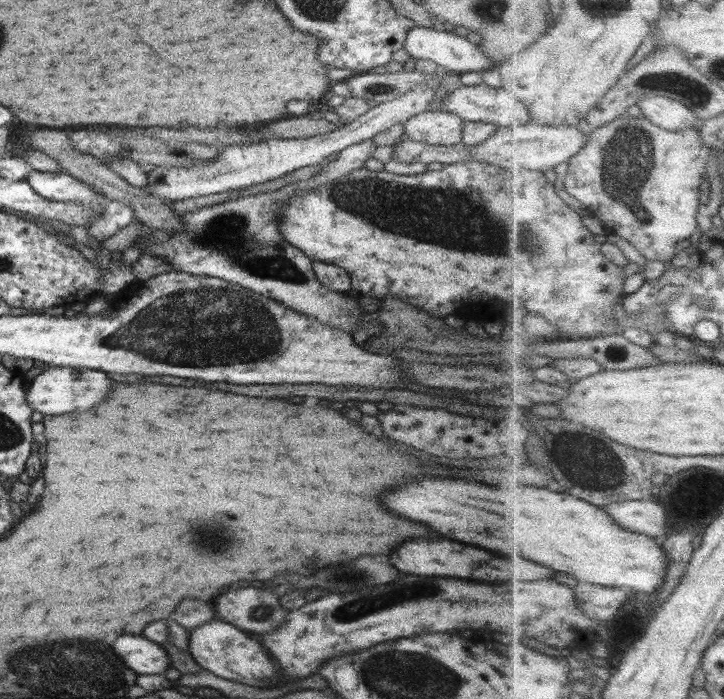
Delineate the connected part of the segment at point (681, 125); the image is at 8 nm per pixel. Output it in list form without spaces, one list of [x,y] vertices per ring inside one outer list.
[[[646,96],[638,102],[644,116],[668,130],[688,130],[701,127],[702,118],[692,107],[670,96]]]

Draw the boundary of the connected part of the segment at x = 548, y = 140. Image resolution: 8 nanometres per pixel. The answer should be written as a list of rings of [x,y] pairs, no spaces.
[[[532,122],[522,126],[497,127],[490,138],[478,146],[470,146],[470,160],[501,167],[526,167],[542,172],[552,171],[560,164],[584,150],[590,142],[590,133],[584,134],[580,128],[570,125],[541,125]]]

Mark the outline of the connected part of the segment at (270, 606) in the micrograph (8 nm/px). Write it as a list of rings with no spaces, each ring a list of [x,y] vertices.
[[[235,585],[220,594],[212,601],[212,604],[218,618],[256,636],[261,636],[266,632],[274,632],[276,628],[280,628],[286,622],[286,616],[288,616],[288,611],[280,605],[279,596],[260,587],[245,588]]]

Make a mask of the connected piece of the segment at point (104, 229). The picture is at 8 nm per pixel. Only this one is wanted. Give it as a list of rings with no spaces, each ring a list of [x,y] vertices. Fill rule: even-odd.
[[[106,201],[102,214],[86,229],[90,236],[102,242],[128,226],[134,219],[134,209],[130,205],[120,201]]]

